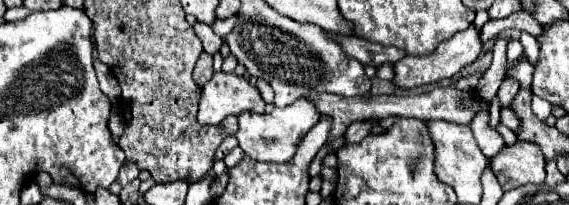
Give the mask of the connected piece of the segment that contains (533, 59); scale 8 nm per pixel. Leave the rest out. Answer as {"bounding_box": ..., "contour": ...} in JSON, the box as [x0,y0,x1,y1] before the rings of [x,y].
{"bounding_box":[520,32,540,66],"contour":[[[522,32],[520,36],[520,42],[524,46],[524,52],[526,52],[526,58],[532,66],[538,64],[538,54],[540,54],[540,46],[538,46],[538,40],[534,36],[530,36],[528,32]]]}

